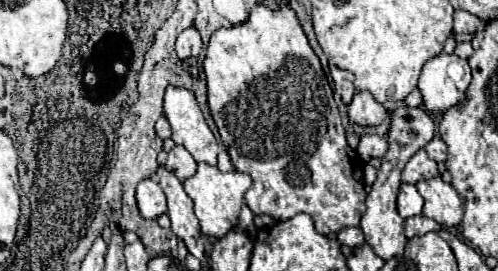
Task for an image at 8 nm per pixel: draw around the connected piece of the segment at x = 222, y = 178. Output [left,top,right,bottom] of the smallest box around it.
[184,163,252,239]

